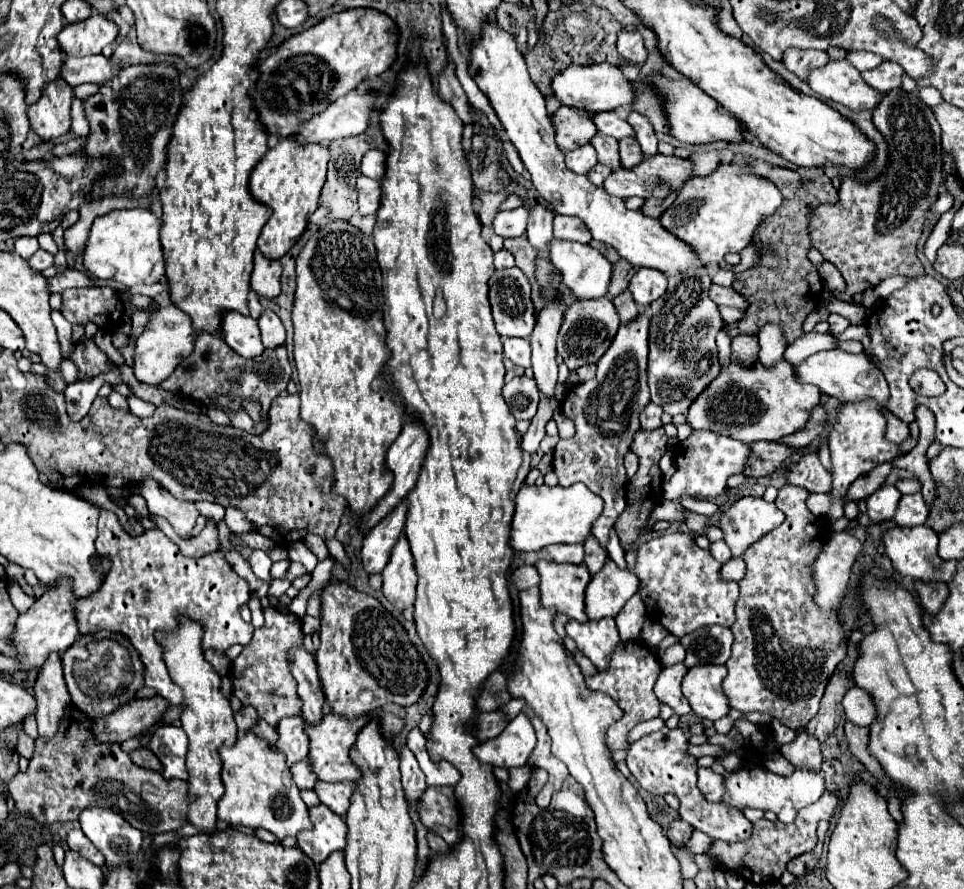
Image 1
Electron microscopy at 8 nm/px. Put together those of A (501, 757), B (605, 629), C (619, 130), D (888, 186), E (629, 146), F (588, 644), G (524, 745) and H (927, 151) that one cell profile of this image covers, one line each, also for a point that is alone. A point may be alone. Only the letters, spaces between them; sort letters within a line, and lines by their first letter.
A G
B F
C
D H
E

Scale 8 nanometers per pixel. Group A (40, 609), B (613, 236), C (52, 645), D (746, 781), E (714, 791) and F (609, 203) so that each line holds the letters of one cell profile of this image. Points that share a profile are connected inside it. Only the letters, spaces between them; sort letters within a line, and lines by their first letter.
A C
B F
D
E

